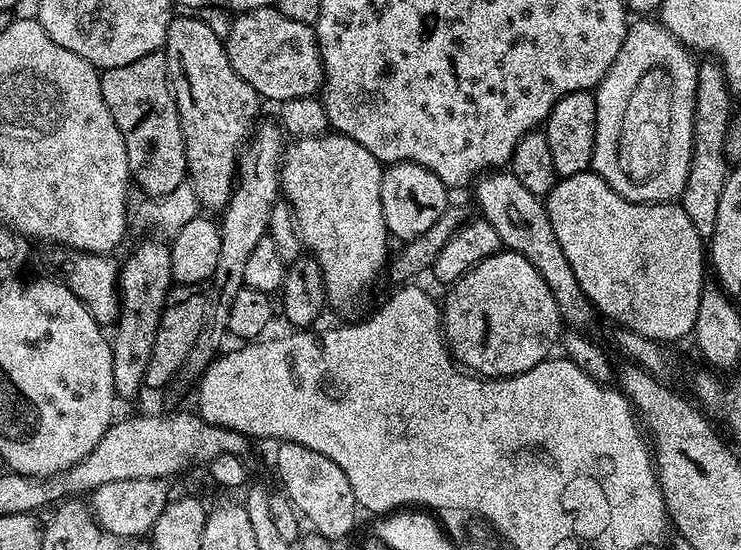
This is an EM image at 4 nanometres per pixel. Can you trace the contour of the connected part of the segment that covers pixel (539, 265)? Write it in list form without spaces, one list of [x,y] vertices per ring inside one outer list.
[[[493,170],[477,179],[474,184],[476,188],[476,204],[480,207],[479,215],[494,231],[498,233],[501,245],[509,252],[522,254],[538,274],[550,286],[550,294],[554,294],[554,302],[560,311],[560,319],[565,325],[576,330],[584,330],[584,327],[592,320],[594,307],[587,295],[583,293],[578,284],[578,278],[574,276],[570,262],[562,252],[562,246],[558,244],[558,237],[547,216],[545,201],[539,196],[530,194],[518,178],[514,178],[511,170]]]

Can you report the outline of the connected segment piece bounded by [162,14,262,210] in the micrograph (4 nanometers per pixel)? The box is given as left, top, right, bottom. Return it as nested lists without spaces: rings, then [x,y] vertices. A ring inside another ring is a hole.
[[[180,14],[173,19],[170,27],[168,27],[168,37],[164,43],[162,49],[164,57],[168,59],[168,80],[172,84],[172,93],[176,99],[176,105],[178,106],[178,114],[180,115],[180,121],[182,122],[182,138],[184,139],[184,145],[186,146],[186,166],[188,167],[188,180],[192,185],[194,194],[200,199],[201,209],[208,210],[208,208],[217,208],[217,210],[223,210],[228,207],[228,199],[232,197],[232,189],[238,179],[238,165],[240,157],[254,131],[257,127],[258,119],[256,115],[260,112],[260,104],[262,105],[261,97],[257,96],[255,90],[247,84],[242,78],[238,78],[238,74],[234,74],[234,70],[230,66],[230,58],[226,54],[224,49],[224,41],[221,33],[216,33],[210,25],[204,20],[195,20],[195,15],[192,14]]]

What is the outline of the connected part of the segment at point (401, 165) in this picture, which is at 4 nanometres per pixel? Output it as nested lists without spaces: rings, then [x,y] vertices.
[[[398,162],[384,168],[382,174],[382,214],[386,218],[386,226],[393,237],[400,242],[418,238],[418,234],[430,230],[438,218],[450,206],[450,189],[426,166],[418,166],[414,162]]]

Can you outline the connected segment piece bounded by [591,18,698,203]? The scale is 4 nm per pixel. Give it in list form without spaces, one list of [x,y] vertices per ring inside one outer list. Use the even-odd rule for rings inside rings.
[[[640,18],[640,20],[629,27],[622,50],[618,50],[618,58],[614,62],[614,66],[610,66],[607,74],[600,79],[599,84],[594,89],[596,98],[596,133],[594,134],[594,154],[592,155],[591,171],[596,172],[605,180],[610,187],[615,188],[628,200],[635,203],[658,203],[663,201],[675,201],[684,193],[686,186],[686,178],[690,174],[690,158],[692,157],[692,123],[694,122],[694,106],[696,105],[696,70],[698,60],[689,49],[680,43],[678,38],[674,38],[664,29],[663,24],[652,18]],[[649,66],[667,66],[671,76],[674,77],[674,110],[672,111],[672,132],[670,133],[670,142],[668,144],[668,160],[664,164],[664,168],[660,172],[660,176],[656,176],[656,180],[652,180],[652,184],[640,184],[640,188],[630,186],[625,180],[619,180],[618,170],[616,168],[616,156],[610,155],[610,141],[614,138],[614,118],[616,110],[622,106],[622,94],[628,92],[628,88],[632,88],[632,84],[636,84],[636,76],[640,76],[640,71]]]

